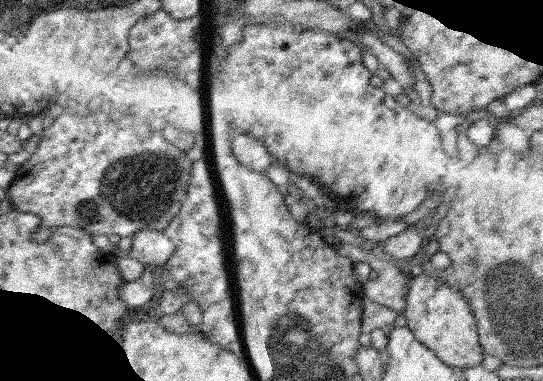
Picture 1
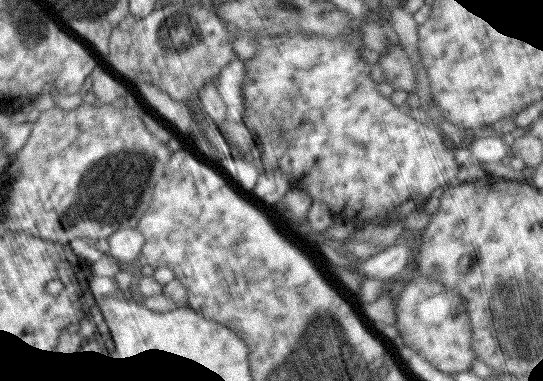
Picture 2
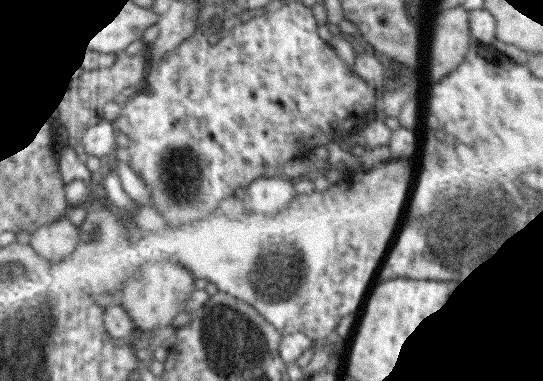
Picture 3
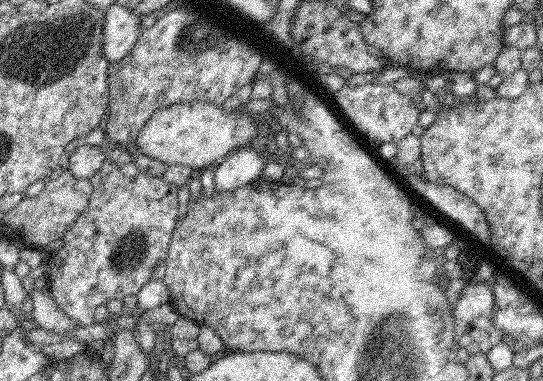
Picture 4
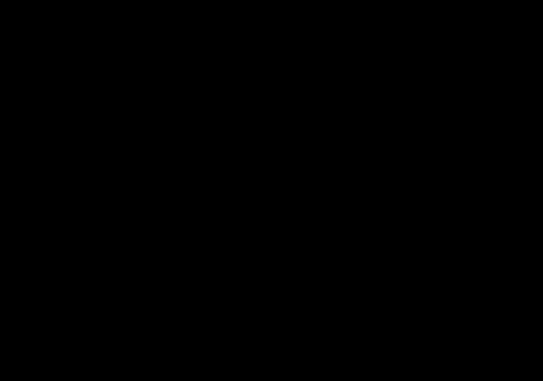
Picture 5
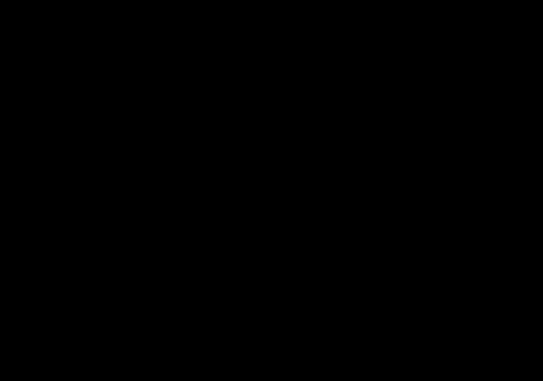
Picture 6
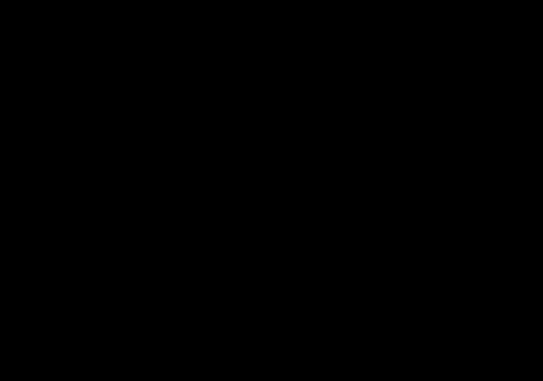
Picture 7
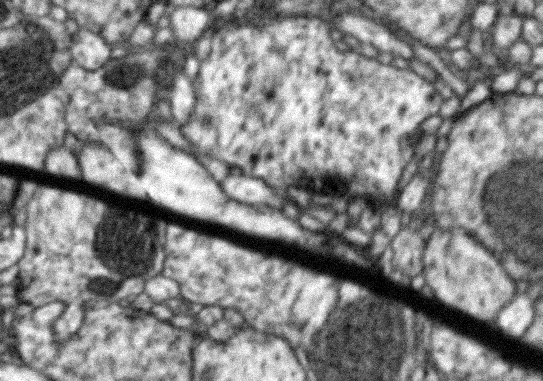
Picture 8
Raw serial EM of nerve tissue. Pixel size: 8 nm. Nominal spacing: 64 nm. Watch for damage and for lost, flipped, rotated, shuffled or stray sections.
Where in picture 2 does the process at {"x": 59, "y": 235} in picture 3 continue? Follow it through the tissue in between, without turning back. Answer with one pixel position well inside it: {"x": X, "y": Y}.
{"x": 143, "y": 1}

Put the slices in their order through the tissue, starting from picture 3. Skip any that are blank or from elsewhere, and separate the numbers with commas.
3, 8, 1, 2, 4

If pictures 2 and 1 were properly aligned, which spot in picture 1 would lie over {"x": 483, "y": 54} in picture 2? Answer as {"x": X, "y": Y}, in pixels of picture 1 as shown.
{"x": 474, "y": 46}

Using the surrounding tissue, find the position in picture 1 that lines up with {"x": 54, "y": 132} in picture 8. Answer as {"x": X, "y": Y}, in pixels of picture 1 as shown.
{"x": 109, "y": 47}

